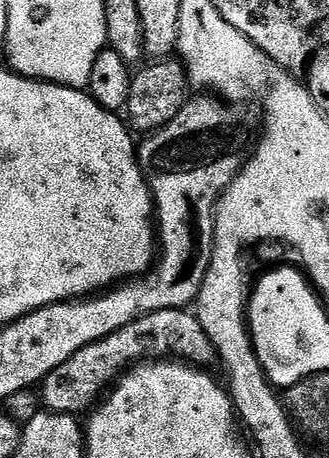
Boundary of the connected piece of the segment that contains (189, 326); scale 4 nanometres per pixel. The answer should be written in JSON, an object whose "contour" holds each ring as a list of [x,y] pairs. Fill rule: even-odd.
{"contour":[[[189,308],[149,313],[120,331],[84,346],[68,363],[60,363],[40,383],[42,401],[51,413],[89,414],[103,400],[104,394],[135,363],[153,363],[159,359],[177,359],[195,367],[210,367],[219,356],[212,339]]]}

